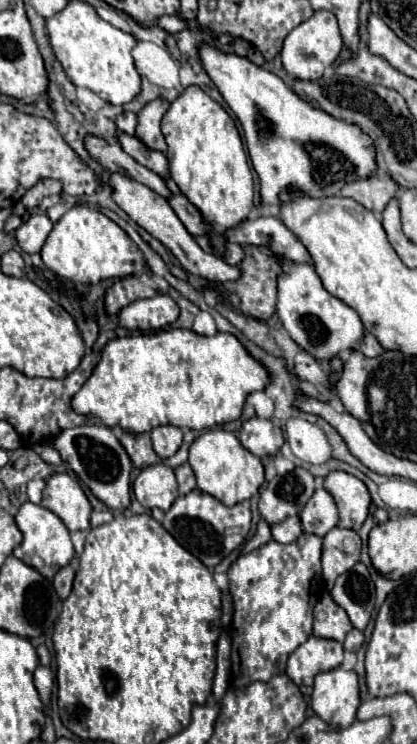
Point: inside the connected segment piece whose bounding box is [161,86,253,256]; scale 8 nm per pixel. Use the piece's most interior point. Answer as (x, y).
(206, 158)

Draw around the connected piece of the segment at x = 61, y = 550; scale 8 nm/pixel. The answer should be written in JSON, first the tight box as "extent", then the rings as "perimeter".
{"extent":[13,502,75,580],"perimeter":[[[25,502],[19,508],[19,512],[15,516],[15,522],[17,522],[19,530],[23,532],[23,542],[13,550],[13,556],[23,560],[27,566],[35,568],[47,580],[51,580],[61,568],[65,568],[73,560],[75,550],[73,550],[69,530],[61,522],[61,518],[55,516],[51,510],[39,506],[39,504],[33,504],[33,502]]]}

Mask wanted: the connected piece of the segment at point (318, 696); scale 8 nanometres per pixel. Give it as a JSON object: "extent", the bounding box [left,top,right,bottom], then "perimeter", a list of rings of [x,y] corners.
{"extent":[311,668,359,728],"perimeter":[[[335,668],[315,676],[311,708],[323,722],[335,728],[351,726],[355,722],[359,702],[359,684],[355,672]]]}

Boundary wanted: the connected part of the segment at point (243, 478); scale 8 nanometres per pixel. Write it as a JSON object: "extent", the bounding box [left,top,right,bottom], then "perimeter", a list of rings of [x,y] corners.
{"extent":[189,430,265,506],"perimeter":[[[207,430],[189,448],[189,464],[197,478],[197,488],[215,496],[221,504],[235,506],[243,500],[249,500],[253,494],[259,492],[261,484],[265,482],[263,464],[261,460],[245,450],[239,438],[227,430]]]}

